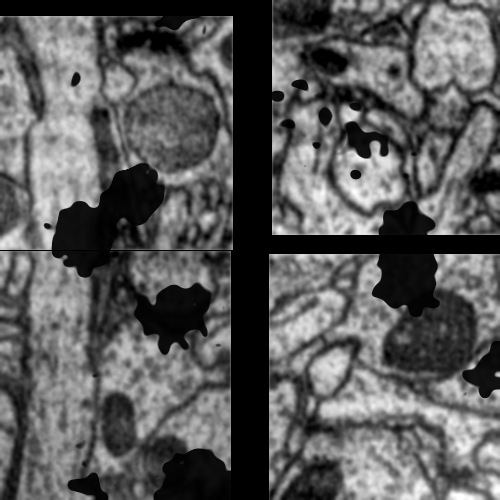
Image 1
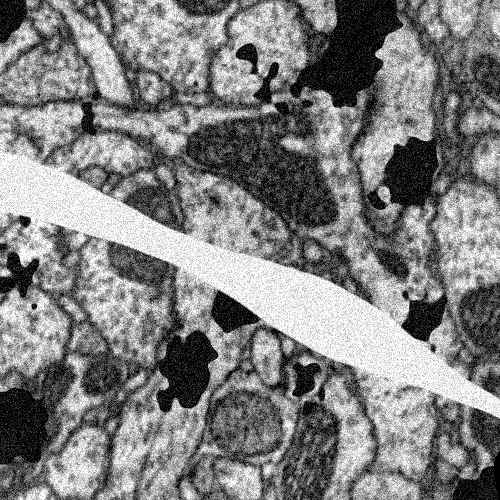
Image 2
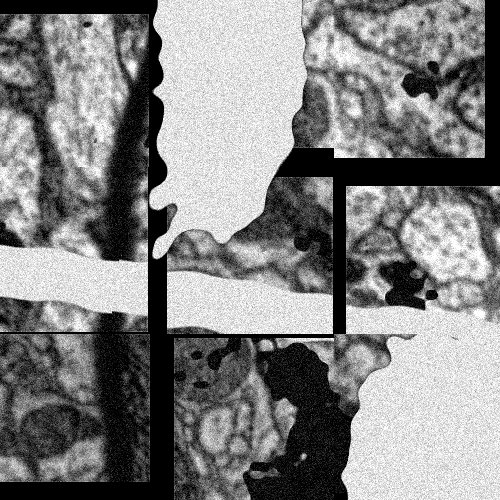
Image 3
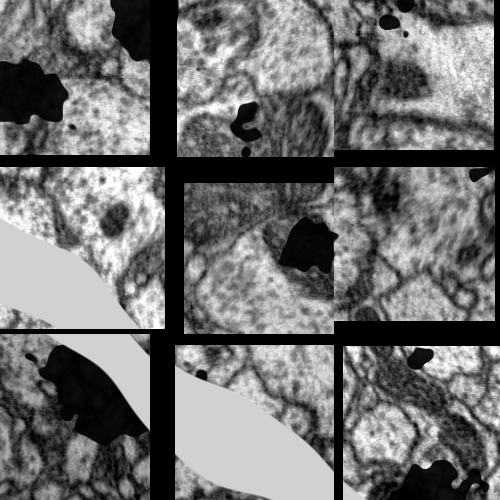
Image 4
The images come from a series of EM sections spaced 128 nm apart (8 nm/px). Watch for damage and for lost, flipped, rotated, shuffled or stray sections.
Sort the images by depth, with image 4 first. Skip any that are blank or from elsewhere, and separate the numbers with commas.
4, 2, 3, 1

